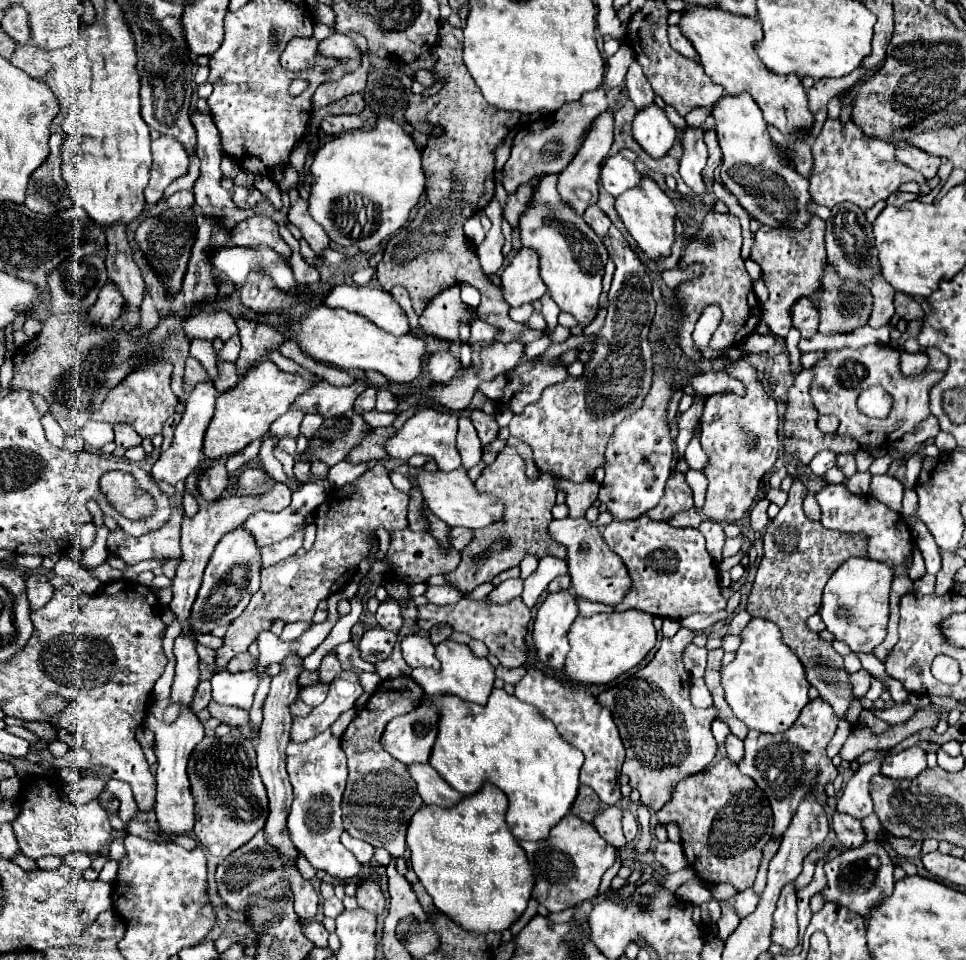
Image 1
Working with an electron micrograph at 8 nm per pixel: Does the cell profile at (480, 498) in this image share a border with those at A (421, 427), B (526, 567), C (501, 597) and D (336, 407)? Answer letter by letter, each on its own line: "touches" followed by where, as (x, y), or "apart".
A: touches (448, 471)
B: apart
C: apart
D: apart

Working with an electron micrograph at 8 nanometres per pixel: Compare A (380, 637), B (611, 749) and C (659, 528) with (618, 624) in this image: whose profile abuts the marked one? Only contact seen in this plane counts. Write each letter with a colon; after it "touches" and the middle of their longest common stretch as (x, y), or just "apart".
A: apart
B: touches (577, 685)
C: touches (618, 612)

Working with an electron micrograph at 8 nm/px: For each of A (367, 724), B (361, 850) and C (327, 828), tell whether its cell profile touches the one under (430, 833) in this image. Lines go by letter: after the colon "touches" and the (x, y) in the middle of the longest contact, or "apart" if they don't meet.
A: touches (409, 824)
B: apart
C: apart

